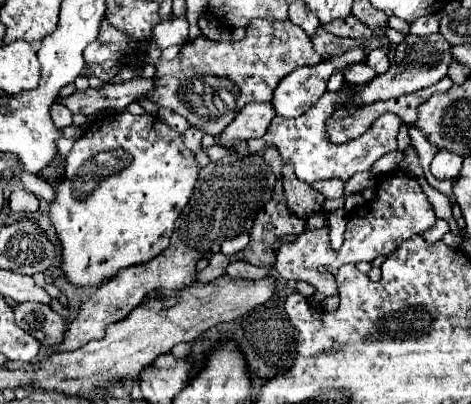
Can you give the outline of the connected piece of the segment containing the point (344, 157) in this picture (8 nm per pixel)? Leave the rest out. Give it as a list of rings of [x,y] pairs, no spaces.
[[[345,84],[339,92],[325,92],[325,96],[311,110],[307,110],[305,114],[301,114],[297,118],[281,118],[281,116],[273,118],[263,140],[267,142],[267,146],[277,146],[283,164],[293,166],[297,180],[307,182],[307,184],[328,178],[346,182],[357,172],[370,171],[371,164],[375,160],[379,160],[383,154],[397,150],[397,134],[401,128],[401,118],[397,114],[379,116],[363,136],[359,136],[347,144],[335,146],[331,142],[327,142],[325,120],[333,114],[333,110],[339,104],[345,102],[345,94],[349,90],[351,90],[349,84]]]

